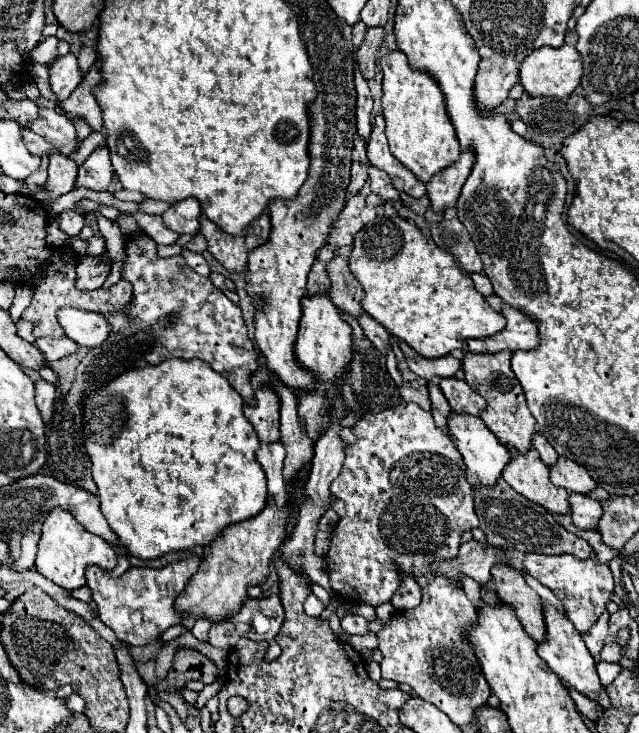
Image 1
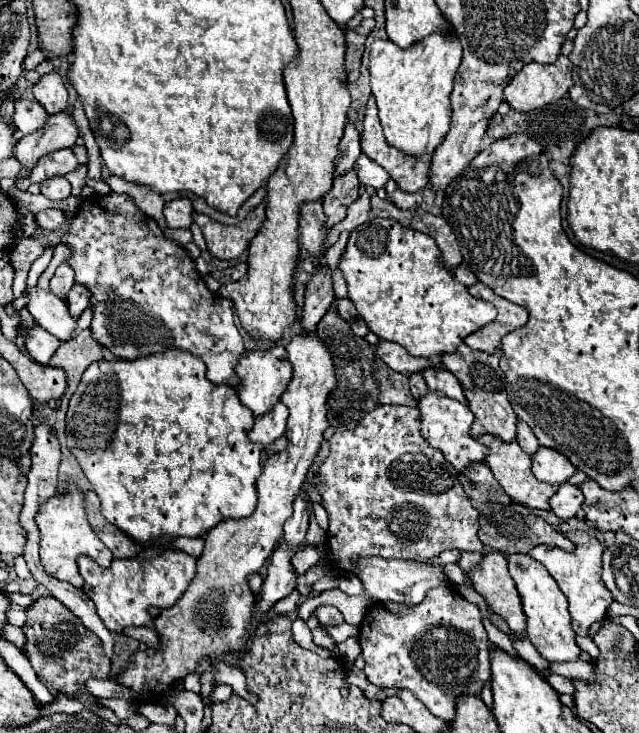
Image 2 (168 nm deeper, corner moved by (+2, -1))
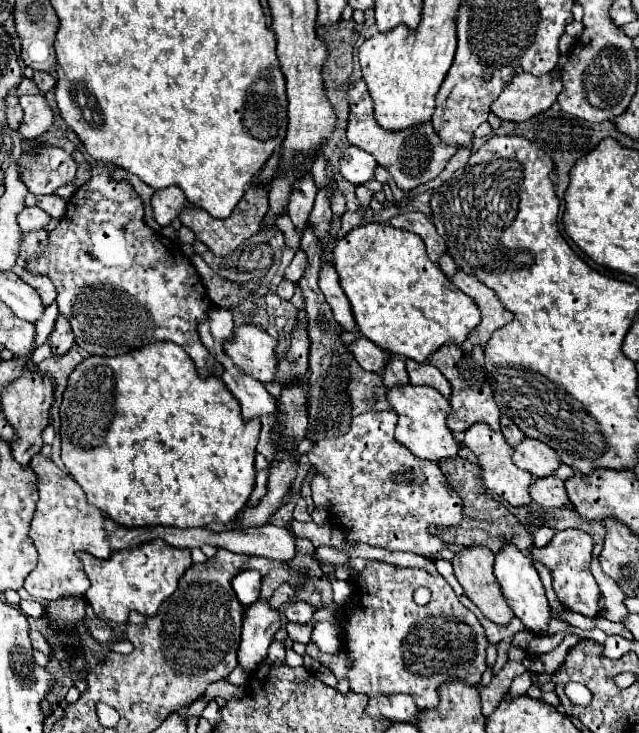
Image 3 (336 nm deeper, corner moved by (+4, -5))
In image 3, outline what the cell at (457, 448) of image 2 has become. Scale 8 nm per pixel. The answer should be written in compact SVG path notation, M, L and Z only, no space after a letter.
M410 384L390 388L386 396L388 402L394 406L394 410L398 412L396 440L402 442L406 448L410 448L418 458L440 462L446 458L456 458L460 454L460 444L446 426L446 418L450 416L452 410L446 396L428 386L410 386Z

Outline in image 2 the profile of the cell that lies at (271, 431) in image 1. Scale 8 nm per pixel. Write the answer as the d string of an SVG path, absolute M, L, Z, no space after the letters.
M276 344L270 350L244 350L236 364L236 374L240 378L240 386L236 390L242 404L248 406L254 414L266 414L266 410L272 410L272 406L280 400L282 392L286 390L292 378L292 366L286 358L284 346Z

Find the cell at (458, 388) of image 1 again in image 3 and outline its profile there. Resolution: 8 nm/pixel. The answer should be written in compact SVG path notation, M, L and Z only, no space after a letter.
M406 360L406 370L408 370L408 376L410 376L410 384L432 386L446 398L451 395L450 383L446 382L446 378L440 374L440 370L436 370L432 364L428 364L428 362L420 364L420 362L414 362L414 360Z

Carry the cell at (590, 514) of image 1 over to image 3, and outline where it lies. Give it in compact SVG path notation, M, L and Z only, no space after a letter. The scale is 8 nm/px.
M546 476L546 478L534 480L534 484L530 488L530 496L540 508L546 508L546 510L564 508L568 504L568 494L566 494L564 482L556 476Z

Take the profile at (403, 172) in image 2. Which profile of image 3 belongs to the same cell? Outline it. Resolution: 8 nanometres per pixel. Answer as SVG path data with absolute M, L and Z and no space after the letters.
M358 80L352 84L352 88L348 90L348 100L350 100L350 118L348 118L348 130L346 130L348 142L372 154L376 162L390 172L398 188L416 188L436 178L444 170L450 156L456 152L456 146L448 146L440 142L440 138L432 130L432 124L424 124L424 126L404 130L404 132L382 130L374 120L372 100L370 100L364 80Z

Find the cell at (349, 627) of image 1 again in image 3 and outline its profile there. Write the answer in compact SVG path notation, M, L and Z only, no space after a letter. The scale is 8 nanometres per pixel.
M292 602L292 604L284 610L284 614L286 614L286 618L288 618L290 622L300 622L300 624L312 622L312 618L314 618L316 612L318 612L318 608L312 606L312 604L308 604L308 602Z

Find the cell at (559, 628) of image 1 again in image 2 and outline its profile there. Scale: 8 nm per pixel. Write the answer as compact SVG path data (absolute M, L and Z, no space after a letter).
M510 554L508 556L508 570L514 578L516 590L522 600L522 612L526 616L526 634L532 646L546 658L554 662L566 662L566 660L578 660L580 648L574 642L574 630L570 626L570 614L566 606L566 598L556 586L554 578L546 572L546 568L540 566L534 558L528 554Z

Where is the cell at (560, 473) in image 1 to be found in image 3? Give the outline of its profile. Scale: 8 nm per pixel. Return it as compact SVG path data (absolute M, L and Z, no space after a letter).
M524 438L514 448L512 460L518 468L528 470L534 478L552 476L560 466L560 458L556 458L556 450L552 450L544 442L532 440L532 438Z

